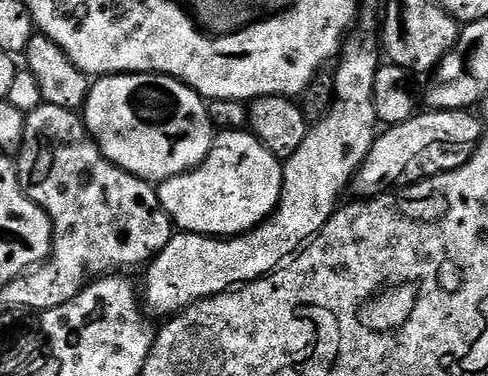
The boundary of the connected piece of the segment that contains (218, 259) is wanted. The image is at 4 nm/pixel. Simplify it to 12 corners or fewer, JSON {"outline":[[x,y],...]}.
{"outline":[[373,31],[283,163],[276,211],[230,238],[173,233],[142,302],[164,320],[267,278],[311,242],[378,137]]}

